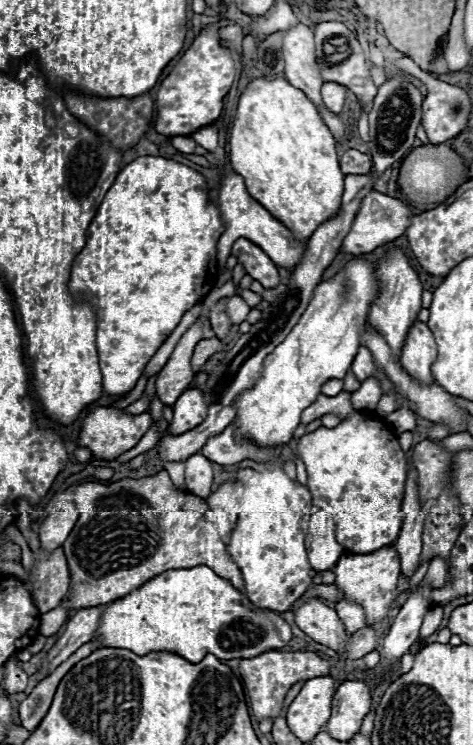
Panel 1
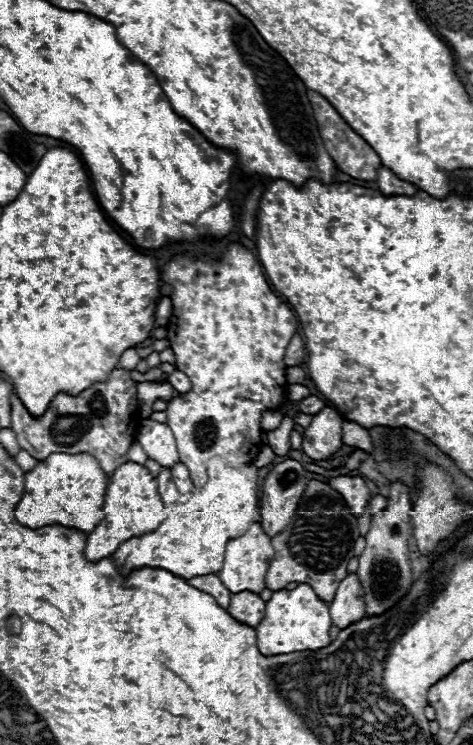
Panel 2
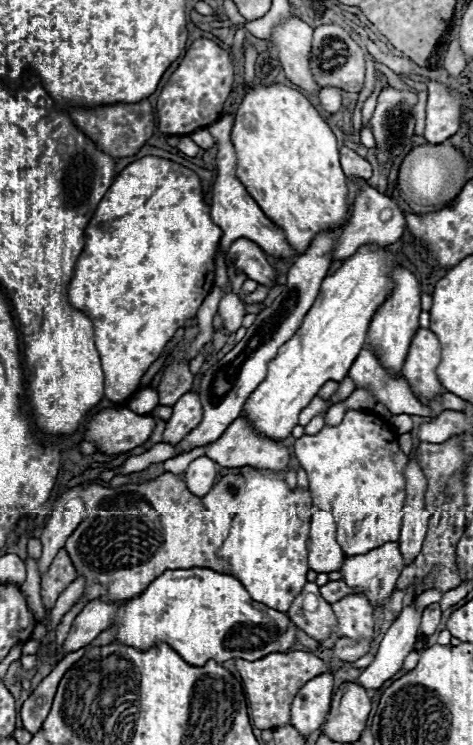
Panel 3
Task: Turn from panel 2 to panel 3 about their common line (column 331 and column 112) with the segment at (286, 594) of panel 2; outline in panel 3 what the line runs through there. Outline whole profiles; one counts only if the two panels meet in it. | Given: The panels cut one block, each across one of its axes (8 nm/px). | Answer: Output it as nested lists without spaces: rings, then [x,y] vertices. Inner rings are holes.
[[[210,568],[166,570],[142,594],[124,600],[116,608],[110,626],[116,626],[112,642],[126,644],[136,650],[148,650],[152,648],[152,644],[164,642],[192,666],[202,666],[210,658],[214,658],[216,662],[226,662],[232,658],[258,660],[270,652],[286,652],[296,640],[296,626],[288,620],[288,616],[268,606],[258,606],[236,578],[218,574]]]

